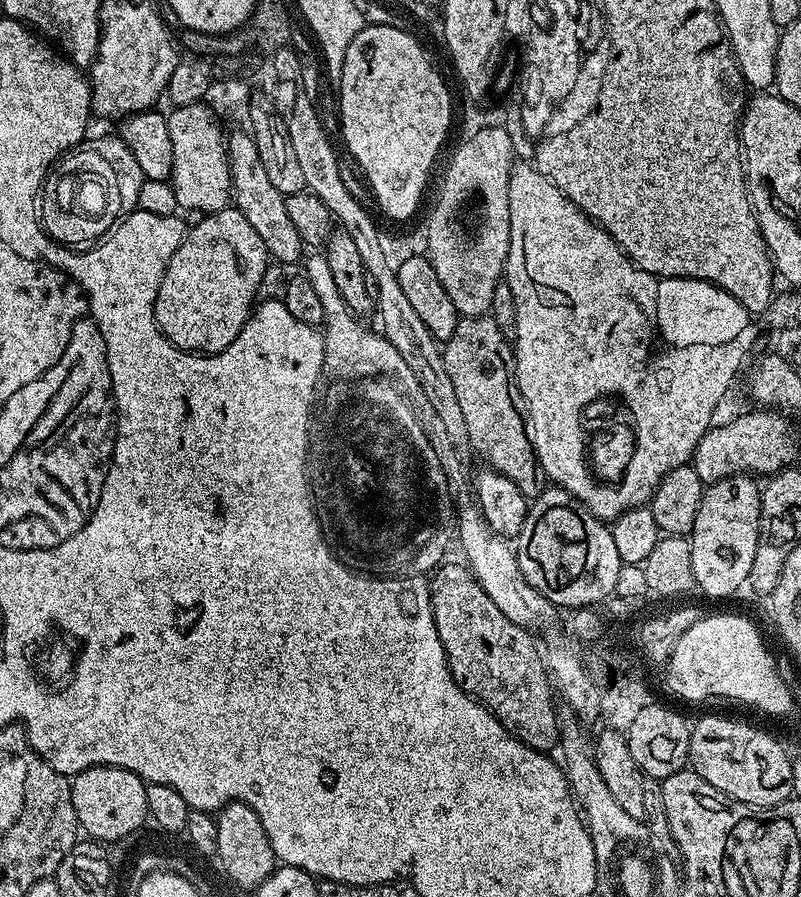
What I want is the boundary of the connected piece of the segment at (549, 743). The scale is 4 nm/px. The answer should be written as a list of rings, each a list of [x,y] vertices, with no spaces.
[[[448,564],[441,572],[433,571],[430,576],[432,613],[452,676],[464,692],[489,708],[498,722],[502,722],[504,729],[517,740],[537,750],[555,749],[561,735],[561,725],[558,723],[558,707],[552,701],[554,684],[544,667],[541,649],[536,649],[532,641],[533,633],[510,622],[510,618],[506,618],[506,614],[502,614],[502,610],[490,602],[490,594],[482,590],[467,567],[457,564]]]

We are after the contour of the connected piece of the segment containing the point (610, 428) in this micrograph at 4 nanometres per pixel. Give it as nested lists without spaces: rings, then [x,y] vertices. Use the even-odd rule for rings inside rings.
[[[520,162],[513,163],[512,169],[510,170],[510,190],[508,191],[508,197],[510,198],[510,242],[508,243],[508,263],[506,265],[506,283],[510,286],[510,290],[514,294],[514,306],[516,307],[516,334],[514,337],[514,388],[518,393],[519,399],[522,401],[522,415],[524,418],[524,425],[526,426],[526,434],[530,438],[532,443],[532,449],[536,455],[536,462],[541,473],[544,472],[549,476],[551,483],[558,488],[564,488],[568,493],[581,504],[583,511],[589,516],[596,516],[599,520],[605,522],[611,522],[616,520],[623,512],[628,512],[631,508],[643,508],[651,501],[652,495],[656,493],[657,488],[660,487],[660,483],[664,481],[665,476],[672,472],[678,466],[689,463],[692,459],[692,454],[698,442],[704,433],[708,431],[713,420],[708,416],[708,412],[704,412],[704,416],[700,416],[700,412],[696,412],[696,408],[708,408],[708,404],[714,404],[717,407],[721,407],[721,403],[717,400],[704,400],[704,396],[722,396],[720,392],[724,393],[727,397],[730,389],[732,388],[732,379],[736,376],[736,371],[743,366],[744,355],[743,349],[733,348],[729,349],[728,352],[724,352],[723,347],[716,348],[716,352],[712,352],[712,348],[694,348],[690,346],[689,349],[678,349],[669,347],[666,352],[662,353],[661,356],[656,356],[653,360],[648,360],[648,320],[650,324],[650,316],[644,311],[646,310],[645,305],[632,304],[632,296],[628,296],[628,284],[644,284],[644,280],[640,280],[640,276],[636,276],[636,265],[629,260],[628,256],[616,245],[614,238],[609,232],[605,232],[599,224],[588,219],[583,212],[580,211],[578,205],[570,200],[566,194],[562,194],[562,191],[558,190],[557,186],[551,184],[546,177],[538,172],[536,167],[531,163],[520,164]]]

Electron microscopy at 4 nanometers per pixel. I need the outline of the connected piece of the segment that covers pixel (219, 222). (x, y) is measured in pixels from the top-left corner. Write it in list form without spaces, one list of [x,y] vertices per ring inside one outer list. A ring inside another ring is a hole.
[[[229,206],[199,217],[200,224],[187,229],[184,241],[174,250],[166,266],[166,274],[158,286],[154,302],[156,324],[169,342],[183,352],[215,354],[226,350],[234,338],[244,329],[244,323],[254,311],[254,301],[262,282],[263,271],[270,263],[270,257],[262,238],[258,238],[254,226],[235,207]]]

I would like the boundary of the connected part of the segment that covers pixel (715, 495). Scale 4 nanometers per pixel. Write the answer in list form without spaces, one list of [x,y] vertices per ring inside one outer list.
[[[737,474],[727,476],[717,484],[707,485],[698,518],[690,533],[692,557],[694,558],[694,578],[696,588],[704,590],[708,596],[732,596],[748,582],[748,564],[754,562],[756,534],[758,531],[758,484],[751,475]]]

